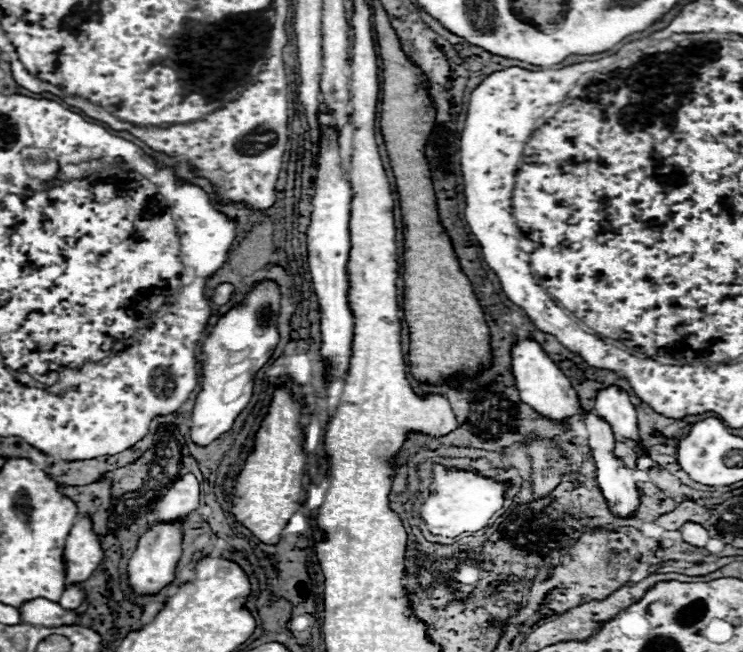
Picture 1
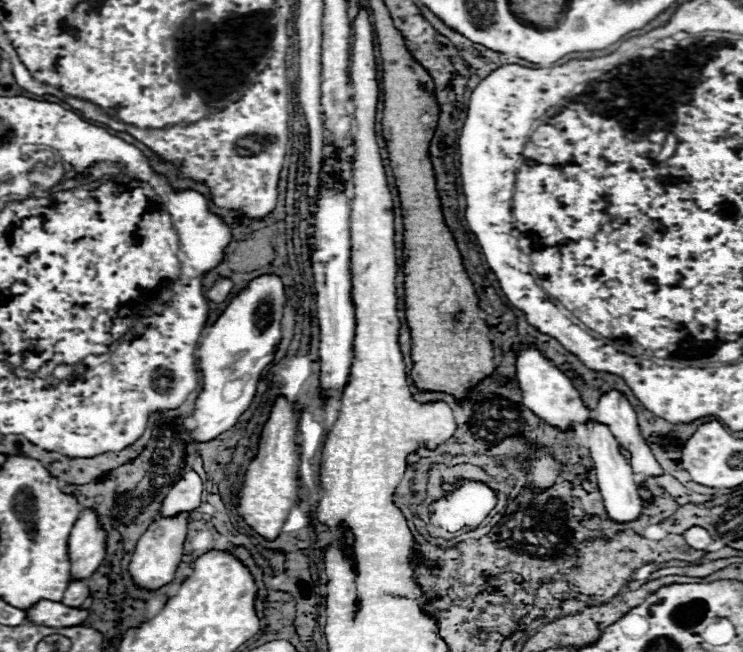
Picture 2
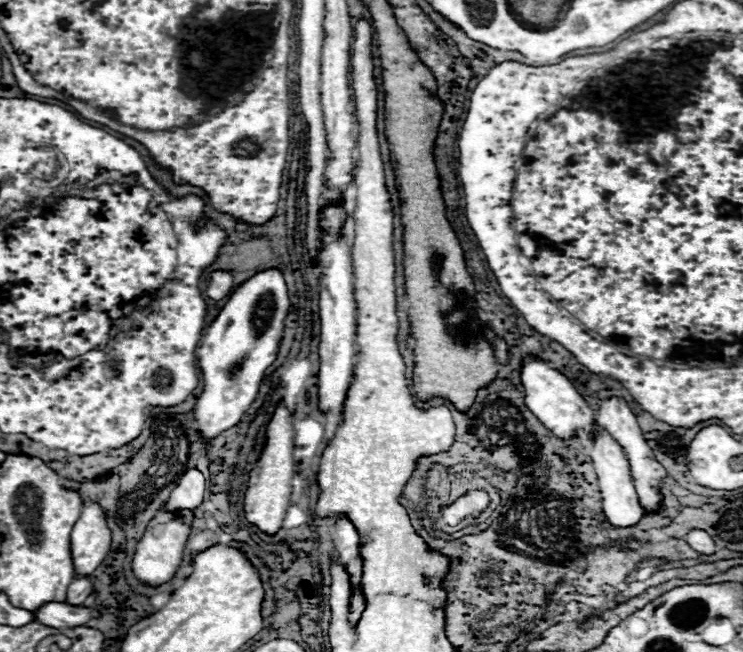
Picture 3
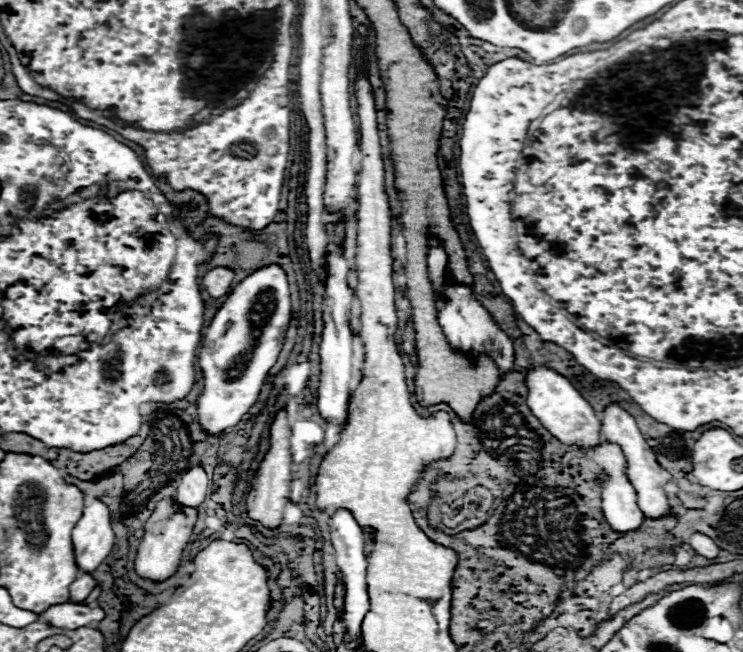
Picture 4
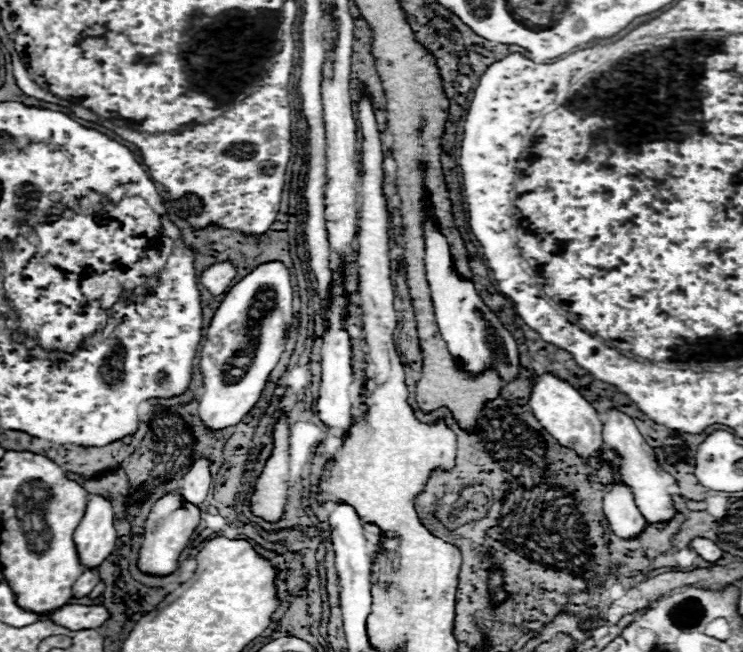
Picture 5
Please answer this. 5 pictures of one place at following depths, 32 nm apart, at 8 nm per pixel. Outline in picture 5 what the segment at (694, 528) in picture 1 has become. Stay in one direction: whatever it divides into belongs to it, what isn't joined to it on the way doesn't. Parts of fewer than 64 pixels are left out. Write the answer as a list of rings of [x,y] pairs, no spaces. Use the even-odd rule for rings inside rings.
[[[694,538],[690,546],[708,562],[716,562],[722,556],[722,550],[712,540],[706,540],[706,538]]]

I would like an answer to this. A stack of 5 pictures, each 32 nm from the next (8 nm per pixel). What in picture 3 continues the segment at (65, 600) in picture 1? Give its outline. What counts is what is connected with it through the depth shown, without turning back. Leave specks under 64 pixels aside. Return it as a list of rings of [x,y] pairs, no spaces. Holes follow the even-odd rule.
[[[76,578],[68,592],[66,592],[66,604],[82,604],[92,592],[92,584],[88,578]]]

